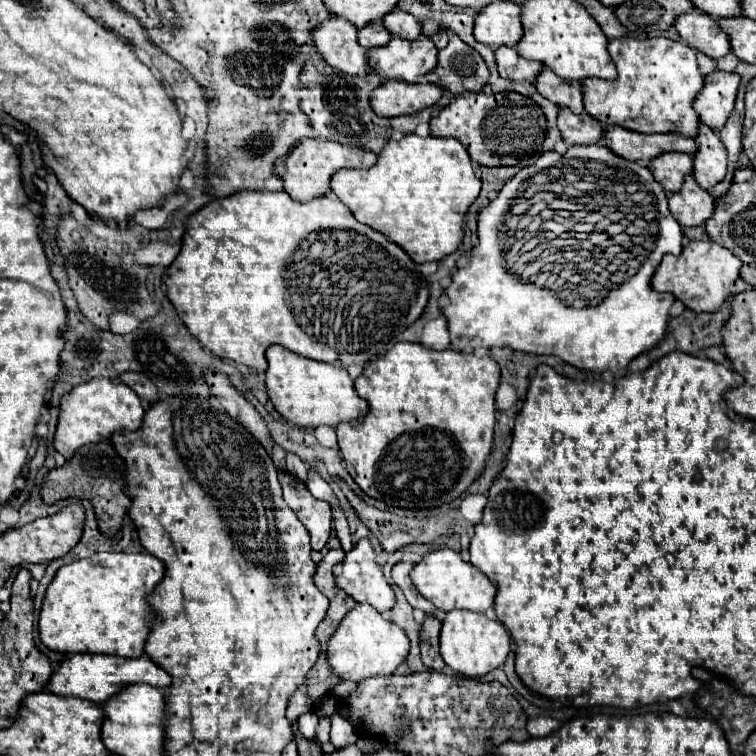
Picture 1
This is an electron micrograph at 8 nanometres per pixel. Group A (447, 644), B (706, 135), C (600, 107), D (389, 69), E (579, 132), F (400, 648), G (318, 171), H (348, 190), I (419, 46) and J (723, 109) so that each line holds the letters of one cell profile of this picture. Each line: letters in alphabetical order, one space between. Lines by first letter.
A
B
C
D I
E
F
G
H
J

